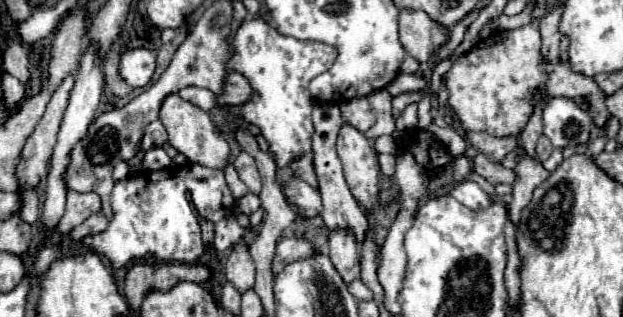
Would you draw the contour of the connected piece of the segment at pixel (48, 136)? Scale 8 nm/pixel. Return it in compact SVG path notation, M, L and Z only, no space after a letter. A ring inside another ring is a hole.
M68 75L52 93L52 99L46 107L44 117L38 121L30 137L26 139L24 151L22 151L22 161L18 163L18 181L22 189L36 187L42 175L48 171L48 163L52 157L56 133L62 123L62 115L68 105L70 91L74 87L76 77Z

